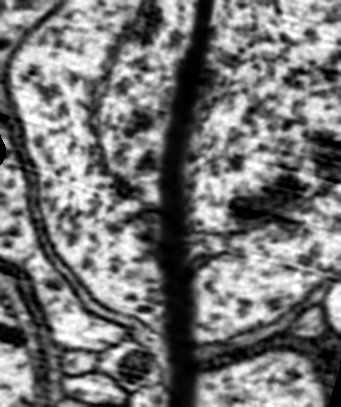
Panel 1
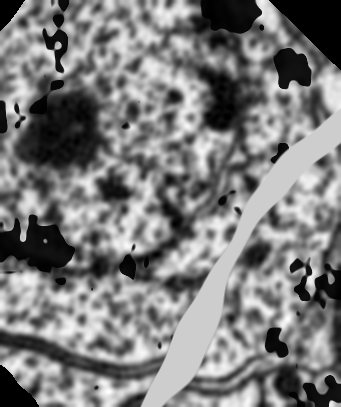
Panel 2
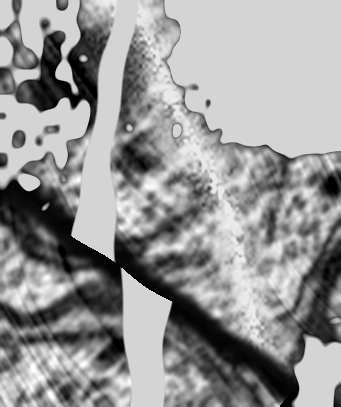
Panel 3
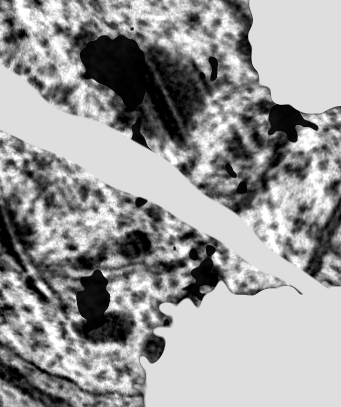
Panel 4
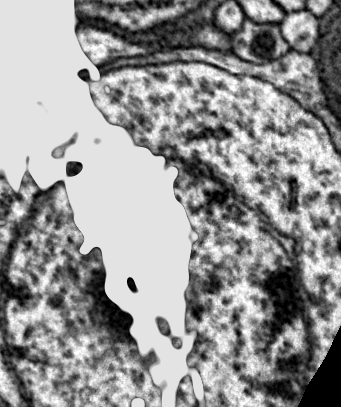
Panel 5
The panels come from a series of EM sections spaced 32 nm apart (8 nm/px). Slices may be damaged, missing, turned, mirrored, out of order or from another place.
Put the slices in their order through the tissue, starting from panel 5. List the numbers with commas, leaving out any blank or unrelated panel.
5, 3, 2, 1, 4

